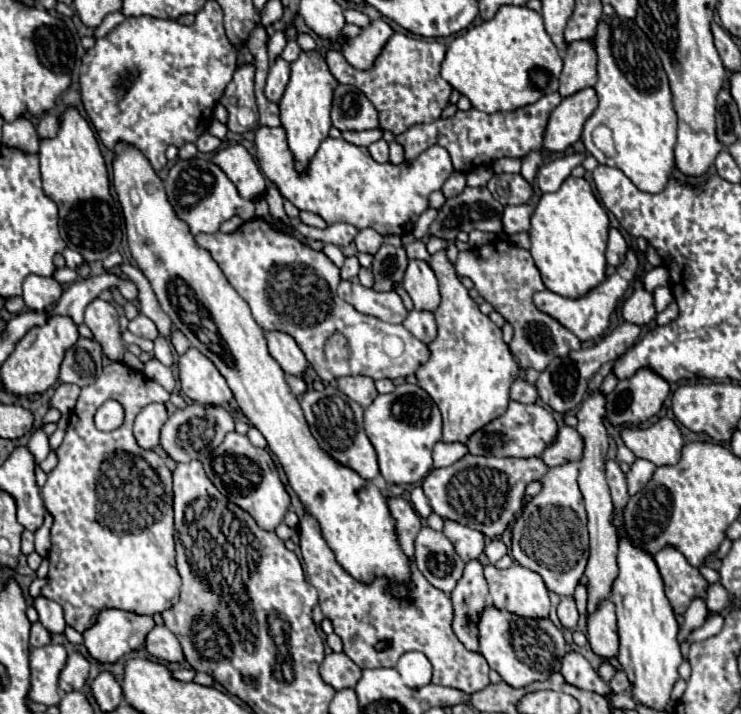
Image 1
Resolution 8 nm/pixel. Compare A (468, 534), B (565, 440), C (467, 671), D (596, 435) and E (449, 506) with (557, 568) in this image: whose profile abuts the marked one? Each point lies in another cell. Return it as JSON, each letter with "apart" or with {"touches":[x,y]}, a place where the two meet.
{"A":"apart","B":{"touches":[563,463]},"C":"apart","D":{"touches":[586,520]},"E":{"touches":[520,511]}}

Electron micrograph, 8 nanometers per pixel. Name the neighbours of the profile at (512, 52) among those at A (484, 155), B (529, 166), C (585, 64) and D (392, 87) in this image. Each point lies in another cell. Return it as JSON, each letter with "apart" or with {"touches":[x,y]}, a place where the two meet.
{"A":{"touches":[515,108]},"B":"apart","C":{"touches":[561,71]},"D":{"touches":[440,70]}}

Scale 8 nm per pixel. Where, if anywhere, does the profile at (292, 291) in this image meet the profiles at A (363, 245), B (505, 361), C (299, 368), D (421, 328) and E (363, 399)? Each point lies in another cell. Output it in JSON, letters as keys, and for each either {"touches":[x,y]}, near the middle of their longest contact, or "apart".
{"A":"apart","B":{"touches":[426,361]},"C":{"touches":[295,343]},"D":{"touches":[414,335]},"E":{"touches":[356,375]}}

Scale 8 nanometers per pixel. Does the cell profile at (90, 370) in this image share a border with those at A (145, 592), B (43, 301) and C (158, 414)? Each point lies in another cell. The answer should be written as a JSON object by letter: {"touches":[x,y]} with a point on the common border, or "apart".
{"A":{"touches":[94,381]},"B":"apart","C":"apart"}

